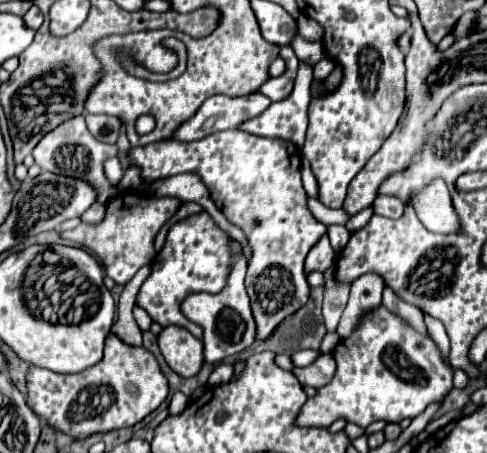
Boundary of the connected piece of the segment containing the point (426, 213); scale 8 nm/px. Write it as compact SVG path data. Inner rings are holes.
M436 179L414 199L416 213L420 221L434 233L450 235L456 233L460 227L458 213L454 211L454 203L450 197L448 187L442 179Z

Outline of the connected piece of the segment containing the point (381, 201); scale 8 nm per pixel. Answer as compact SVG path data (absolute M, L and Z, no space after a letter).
M382 195L374 201L374 211L380 213L382 217L390 219L400 219L404 213L405 203L395 196Z

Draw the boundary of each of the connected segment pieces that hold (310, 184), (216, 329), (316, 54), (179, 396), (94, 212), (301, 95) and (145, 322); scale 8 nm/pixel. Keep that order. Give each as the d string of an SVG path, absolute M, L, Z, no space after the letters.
M302 157L302 167L300 167L300 173L302 173L302 183L304 183L304 189L306 189L308 197L318 199L318 183L316 183L314 173L310 171L310 163L308 163L304 157Z
M228 237L228 241L230 241L230 255L232 255L232 269L230 269L226 287L216 295L194 293L182 303L182 313L204 329L204 361L206 363L218 363L226 355L236 355L244 351L246 347L254 343L254 335L256 335L256 325L250 311L250 299L244 289L244 277L246 277L246 265L248 265L244 257L244 249L236 239Z
M294 41L294 49L298 59L312 59L312 63L318 63L324 55L324 47L320 41L308 43L308 41Z
M174 391L169 405L169 414L177 415L178 413L181 413L188 406L190 401L190 397L186 396L180 391Z
M94 203L80 219L82 219L82 223L100 223L104 219L104 207Z
M300 61L292 93L282 101L274 101L268 111L258 115L256 119L250 119L240 129L248 129L250 133L262 137L278 137L284 141L292 141L294 145L298 145L298 149L302 149L308 127L306 109L310 99L312 69L314 67L310 63Z
M135 305L133 308L134 318L142 331L148 331L150 329L152 319L148 313L141 307Z

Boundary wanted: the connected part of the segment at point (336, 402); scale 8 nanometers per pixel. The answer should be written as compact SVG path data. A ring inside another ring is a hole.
M384 307L368 315L360 327L352 333L352 337L342 339L334 349L336 359L336 375L334 379L318 389L318 395L314 399L308 399L304 405L304 411L300 415L300 425L312 425L312 427L330 427L332 421L344 417L350 423L360 425L366 429L370 423L384 419L388 423L400 423L402 419L414 419L420 415L428 403L432 401L444 401L448 391L452 389L452 367L444 365L440 351L432 339L422 337L412 327L408 327L400 317L392 315Z

